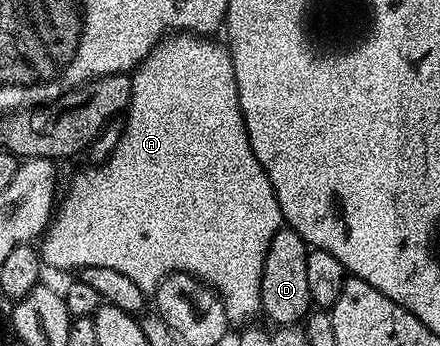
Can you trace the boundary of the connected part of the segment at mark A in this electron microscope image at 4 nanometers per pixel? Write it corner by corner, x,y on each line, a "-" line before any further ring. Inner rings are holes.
175,31
170,35
164,36
163,40
155,46
155,50
149,54
149,56
142,61
140,65
136,65
133,72
130,74
131,78
131,103
125,110
125,118
127,117
127,126
123,129
123,134
117,137
115,141
115,150
113,155
108,161
103,162
102,165
91,165
83,169
75,178
71,181
71,186
66,189
61,197
61,204
58,206
57,212
54,214
53,220
47,227
45,234
41,239
41,260
44,266
50,267
51,265
55,269
76,269
76,271
82,271
89,267
109,267
113,271
121,271
121,275
126,275
129,279
133,279
133,283
137,283
137,287
141,287
141,291
145,295
154,294
157,286
163,282
170,273
189,273
192,277
198,277
199,280
204,281
206,285
210,285
216,293
219,294
219,298
223,301
225,307
225,315
228,322
239,324
239,327
246,326
256,316
260,316
263,304
261,303
261,275
263,274
263,268
265,267
265,255
269,251
271,246
271,240
273,235
277,235
279,229
284,228
285,222
281,215
281,207
277,203
277,195
273,191
273,183
269,183
269,179
265,175
265,171
261,167
261,163
257,163
257,155
253,155
253,147
249,143
249,135
247,134
247,128
245,127
245,119
243,118
243,112
239,106
239,92
237,91
237,79
235,78
235,72
233,71
233,63
231,62
230,52
222,44
218,45
217,42
211,41
210,36
200,35
197,33
189,33
186,31

